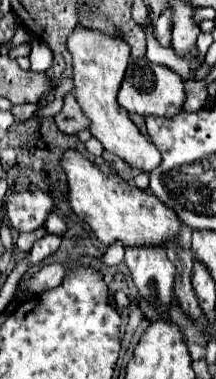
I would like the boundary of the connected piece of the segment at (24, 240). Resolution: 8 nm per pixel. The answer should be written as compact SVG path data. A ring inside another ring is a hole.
M46 227L34 229L34 231L30 231L30 233L20 233L18 239L16 239L16 245L18 245L20 251L30 251L32 245L34 245L34 241L40 239L40 237L44 237L44 235L46 235Z

